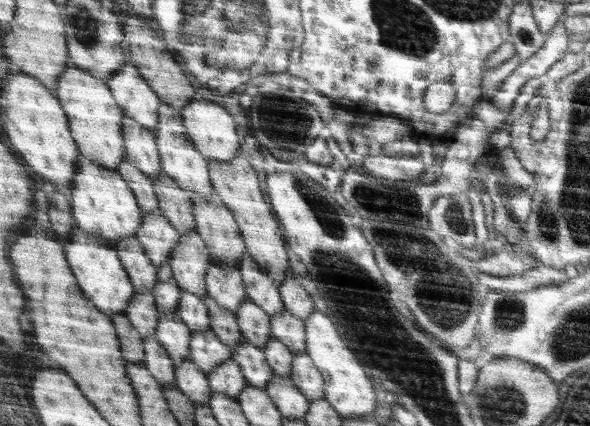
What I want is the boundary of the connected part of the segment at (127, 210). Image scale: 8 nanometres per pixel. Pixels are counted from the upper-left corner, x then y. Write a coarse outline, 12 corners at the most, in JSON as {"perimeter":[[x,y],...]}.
{"perimeter":[[83,156],[69,194],[78,226],[115,248],[144,212],[120,173]]}

